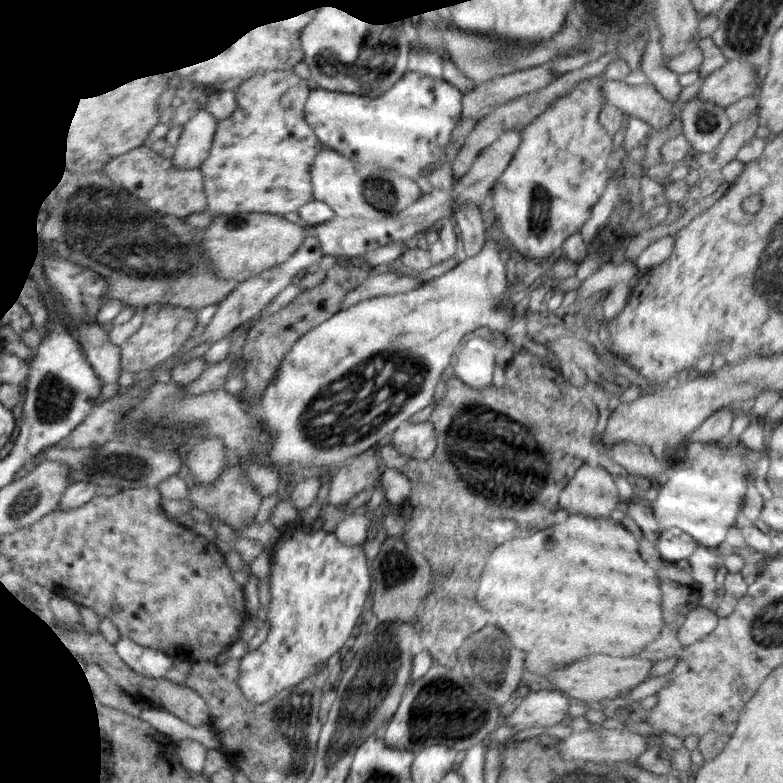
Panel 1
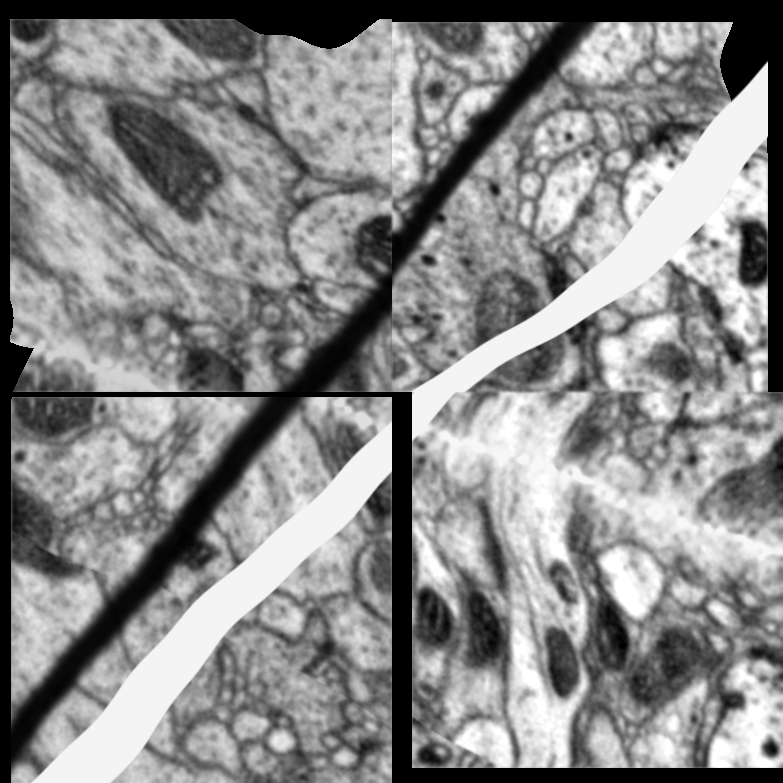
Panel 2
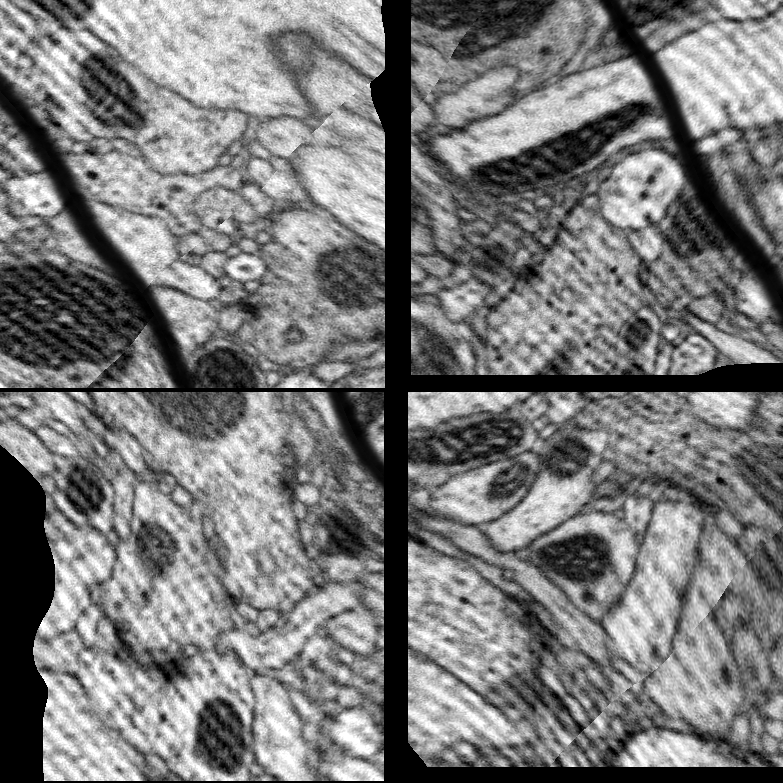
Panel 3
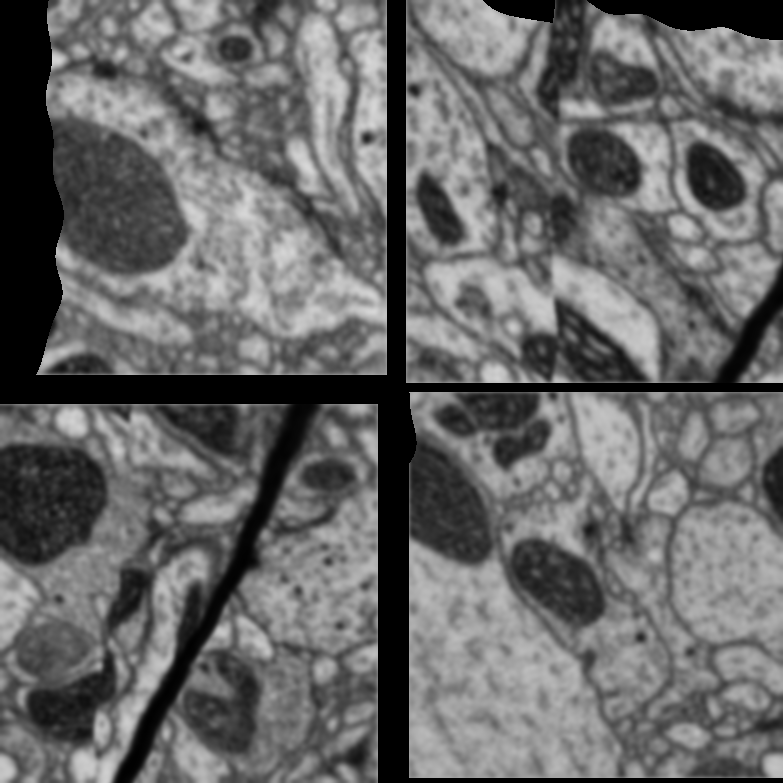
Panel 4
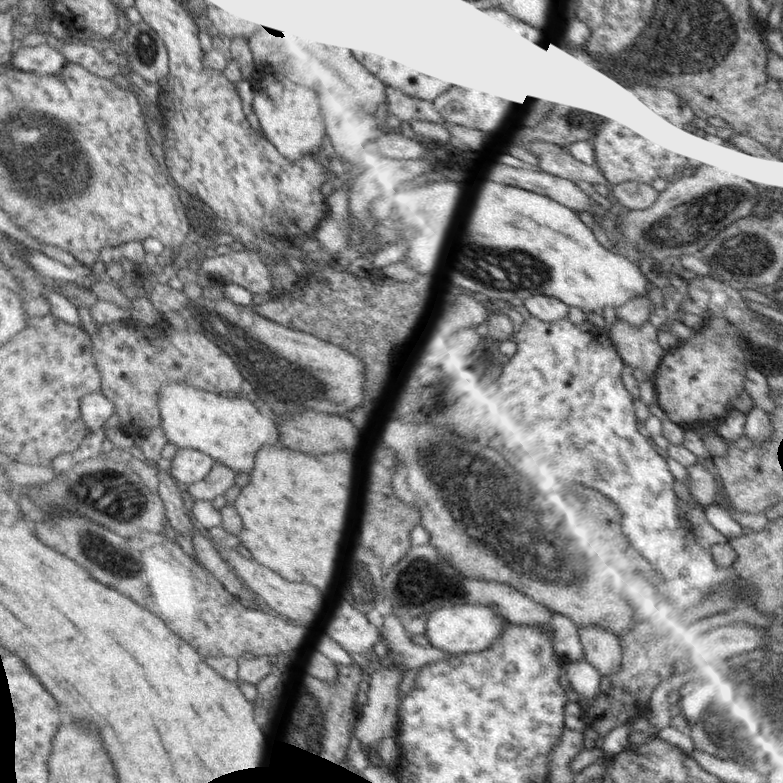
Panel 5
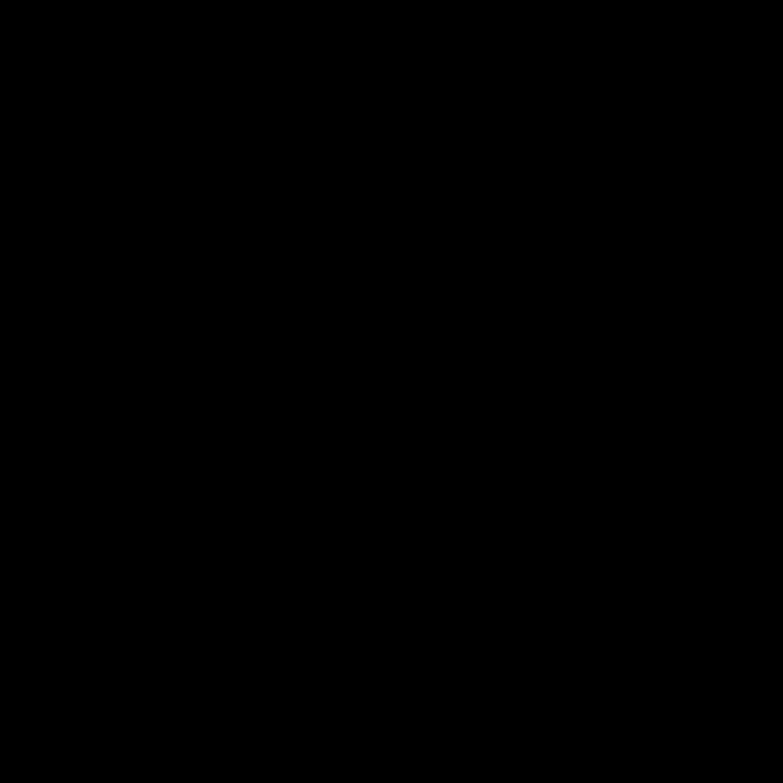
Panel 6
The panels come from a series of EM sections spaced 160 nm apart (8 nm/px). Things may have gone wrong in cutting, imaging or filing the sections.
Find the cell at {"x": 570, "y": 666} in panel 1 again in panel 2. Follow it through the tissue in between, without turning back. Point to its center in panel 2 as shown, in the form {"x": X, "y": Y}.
{"x": 371, "y": 643}

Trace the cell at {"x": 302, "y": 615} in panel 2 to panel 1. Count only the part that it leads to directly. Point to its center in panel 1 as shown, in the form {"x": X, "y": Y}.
{"x": 543, "y": 709}

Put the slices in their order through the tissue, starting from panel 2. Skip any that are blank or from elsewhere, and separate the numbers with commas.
2, 3, 4, 1, 5

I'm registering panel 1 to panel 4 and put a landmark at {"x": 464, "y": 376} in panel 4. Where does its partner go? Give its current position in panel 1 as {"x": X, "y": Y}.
{"x": 514, "y": 391}

